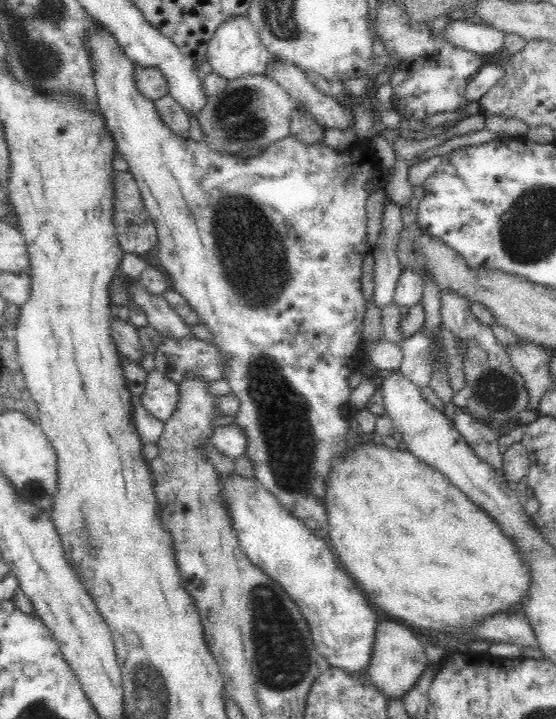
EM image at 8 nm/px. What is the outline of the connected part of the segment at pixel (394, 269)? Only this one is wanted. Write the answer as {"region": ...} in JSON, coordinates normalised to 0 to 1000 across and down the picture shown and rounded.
{"region":[[[701,275],[691,281],[687,292],[687,318],[669,353],[674,363],[673,376],[673,421],[685,430],[707,423],[712,392],[723,381],[725,371],[714,359],[714,342],[719,323],[727,313],[723,292]]]}

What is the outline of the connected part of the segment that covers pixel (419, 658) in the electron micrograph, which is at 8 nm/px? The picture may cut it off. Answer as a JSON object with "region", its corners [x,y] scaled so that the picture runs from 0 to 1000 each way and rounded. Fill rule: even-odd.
{"region":[[[685,864],[676,868],[676,890],[669,898],[664,926],[658,935],[662,944],[698,972],[725,972],[725,969],[754,949],[768,932],[770,915],[763,908],[766,897],[734,876],[734,872],[703,864]]]}

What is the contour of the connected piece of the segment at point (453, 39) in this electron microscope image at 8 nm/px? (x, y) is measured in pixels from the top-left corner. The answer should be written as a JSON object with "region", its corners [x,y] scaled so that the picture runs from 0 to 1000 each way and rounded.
{"region":[[[829,26],[809,28],[797,45],[817,65],[862,75],[885,78],[906,64],[906,43],[885,35],[856,33]]]}

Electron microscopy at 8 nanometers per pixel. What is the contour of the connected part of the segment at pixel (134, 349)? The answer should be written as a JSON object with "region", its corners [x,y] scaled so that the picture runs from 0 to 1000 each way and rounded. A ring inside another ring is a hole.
{"region":[[[201,438],[201,448],[198,448],[198,466],[201,466],[210,488],[216,494],[252,506],[255,502],[254,474],[248,459],[230,446],[225,448],[209,438]]]}

